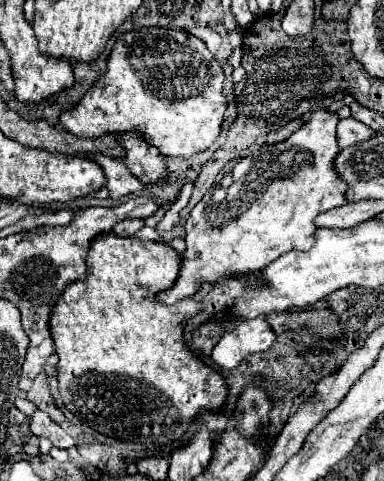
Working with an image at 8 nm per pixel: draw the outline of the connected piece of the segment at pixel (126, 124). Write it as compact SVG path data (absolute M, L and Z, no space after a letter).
M131 30L117 38L107 62L107 72L95 82L91 90L87 90L87 94L73 110L61 116L61 124L67 132L79 138L99 138L105 134L135 132L143 140L147 140L147 144L155 146L163 156L191 158L193 154L205 152L221 132L223 114L227 110L223 80L223 68L199 38L183 30Z

